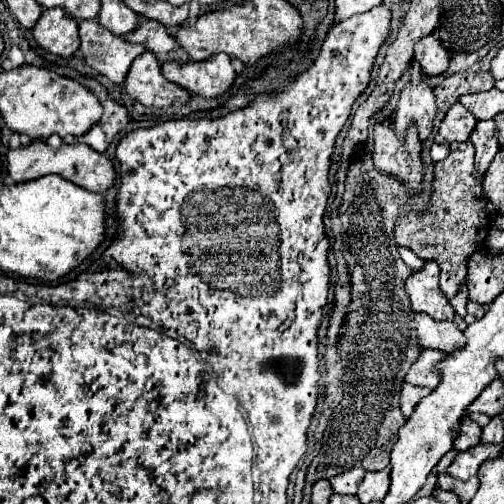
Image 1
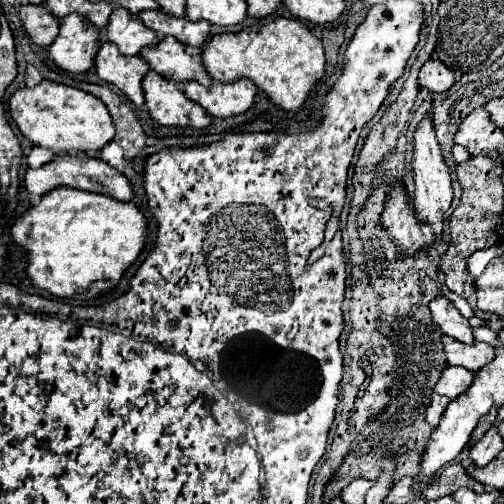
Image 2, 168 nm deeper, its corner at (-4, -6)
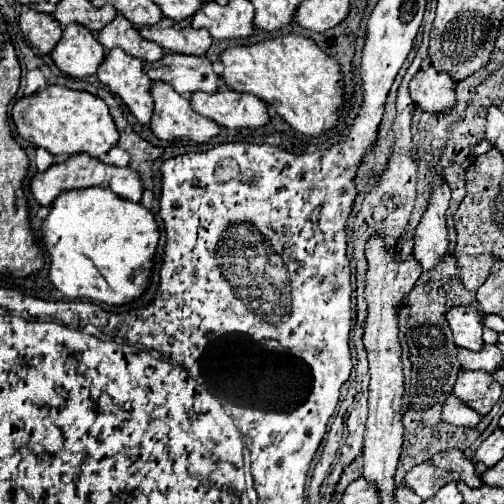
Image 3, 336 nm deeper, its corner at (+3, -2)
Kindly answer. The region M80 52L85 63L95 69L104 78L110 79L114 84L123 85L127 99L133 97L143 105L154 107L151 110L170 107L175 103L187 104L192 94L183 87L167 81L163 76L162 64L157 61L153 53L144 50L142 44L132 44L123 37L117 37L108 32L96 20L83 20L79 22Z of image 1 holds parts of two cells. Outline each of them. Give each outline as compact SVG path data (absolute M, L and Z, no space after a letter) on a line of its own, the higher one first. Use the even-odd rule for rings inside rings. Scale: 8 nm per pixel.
M96 20L80 21L78 32L85 63L114 84L123 85L133 61L144 53L144 45L117 37Z
M146 50L135 58L123 84L127 99L133 97L143 105L154 107L151 110L170 107L175 103L187 104L192 94L167 81L161 66L153 53Z

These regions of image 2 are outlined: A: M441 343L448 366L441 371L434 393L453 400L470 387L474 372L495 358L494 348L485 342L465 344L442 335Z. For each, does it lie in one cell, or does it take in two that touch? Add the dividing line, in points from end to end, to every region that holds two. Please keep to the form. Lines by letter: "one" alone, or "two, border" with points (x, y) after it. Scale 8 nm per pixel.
A: two, border (448, 366), (464, 366), (473, 372)

